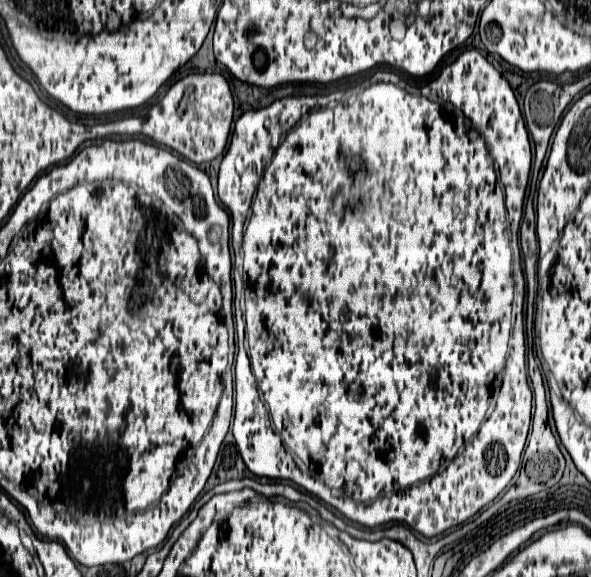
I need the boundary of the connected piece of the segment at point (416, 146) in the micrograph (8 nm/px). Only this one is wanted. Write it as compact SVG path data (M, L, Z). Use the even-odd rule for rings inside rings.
M469 49L453 63L444 66L439 75L429 83L432 91L430 98L422 94L410 94L402 86L396 86L396 82L391 81L392 75L396 75L395 72L377 70L371 76L371 81L366 79L346 91L334 92L328 96L282 98L266 108L244 112L234 126L230 146L218 172L218 198L231 214L234 258L240 258L240 250L244 250L244 269L241 259L239 262L235 261L232 275L236 293L234 308L238 339L234 376L234 392L238 392L238 404L234 404L232 432L238 452L252 474L268 476L272 480L292 480L293 484L334 506L348 520L358 522L362 527L375 528L382 526L384 522L404 522L422 536L434 538L444 530L470 520L476 512L498 498L498 494L508 486L520 466L532 410L532 390L528 386L525 350L527 347L528 354L533 352L534 335L537 355L543 373L546 374L551 408L552 400L554 406L566 406L562 390L554 374L548 370L546 360L542 358L538 338L542 294L548 286L548 274L542 272L546 272L550 268L550 262L554 260L554 254L550 254L550 258L542 258L536 234L536 198L540 180L546 170L546 156L542 160L542 166L536 168L534 140L526 130L523 108L518 108L510 84L479 50ZM484 438L488 440L488 478L484 478Z

